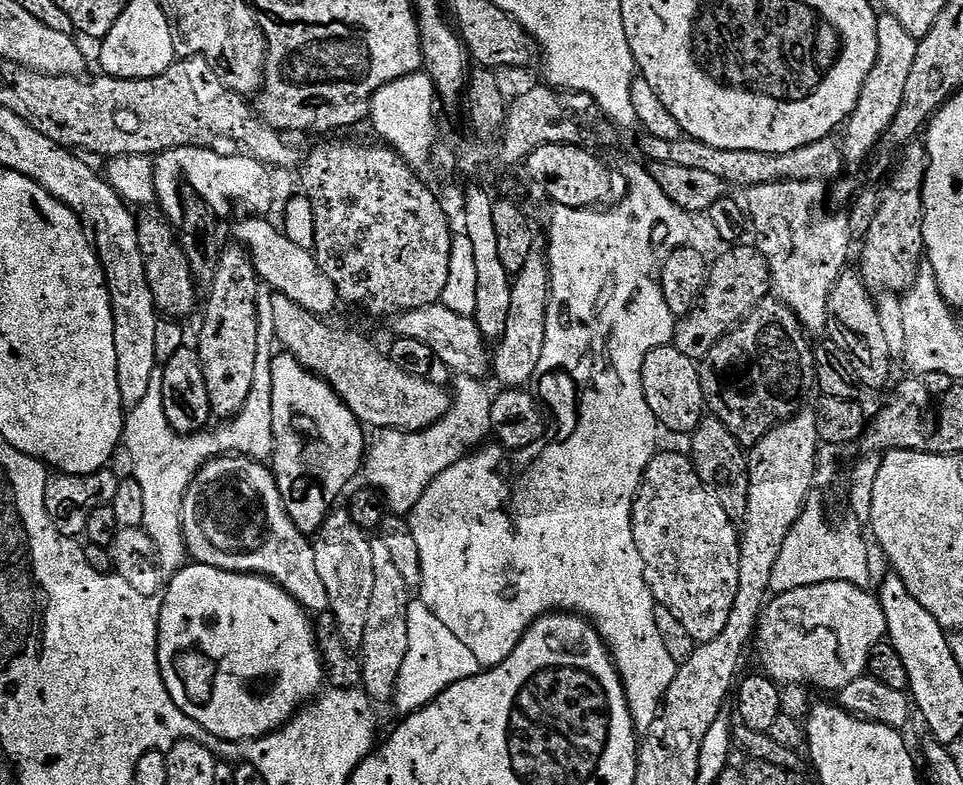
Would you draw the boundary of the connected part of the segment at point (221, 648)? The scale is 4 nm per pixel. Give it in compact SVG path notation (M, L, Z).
M195 562L181 567L173 576L176 577L169 584L167 581L160 600L158 666L162 674L162 682L166 686L170 698L174 698L178 710L182 710L182 714L194 718L194 722L198 722L198 726L202 726L211 736L217 736L219 740L231 740L233 742L259 740L260 737L266 736L270 732L277 732L305 704L321 695L326 684L326 673L324 671L324 661L320 659L320 650L316 643L313 621L306 609L285 588L279 588L267 576L252 576L248 572L218 570L214 566L206 566Z

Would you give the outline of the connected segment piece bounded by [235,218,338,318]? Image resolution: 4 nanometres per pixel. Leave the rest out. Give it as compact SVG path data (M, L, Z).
M252 218L256 220L244 220L236 228L235 239L247 248L252 256L252 265L256 267L256 275L265 285L273 289L273 293L290 298L298 302L306 311L314 313L321 318L328 315L338 305L336 287L326 274L318 266L315 255L309 249L302 246L294 246L290 238L284 236L279 227L271 224L268 218Z

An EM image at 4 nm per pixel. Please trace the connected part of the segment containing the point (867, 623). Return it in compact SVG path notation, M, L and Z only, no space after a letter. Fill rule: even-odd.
M822 582L815 584L809 588L799 588L798 590L790 590L789 592L781 592L773 595L771 599L765 603L764 611L761 612L759 620L756 621L754 631L754 648L756 644L756 656L760 659L763 675L769 676L771 680L776 681L781 686L787 684L813 684L816 688L825 688L832 694L839 694L846 686L850 686L850 682L854 682L859 676L865 675L869 671L868 659L872 656L872 651L879 646L888 635L888 627L886 626L886 614L882 614L882 606L879 599L875 595L868 593L867 587L851 584L850 582Z

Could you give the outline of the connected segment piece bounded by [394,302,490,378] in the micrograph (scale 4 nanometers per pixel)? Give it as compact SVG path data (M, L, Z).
M437 302L430 306L422 306L409 312L399 313L395 317L394 323L396 323L395 335L397 337L414 338L417 342L423 342L424 345L430 346L430 350L436 358L441 359L452 374L479 378L486 377L486 374L489 375L490 348L472 316L456 314L453 310L448 309L443 302Z

